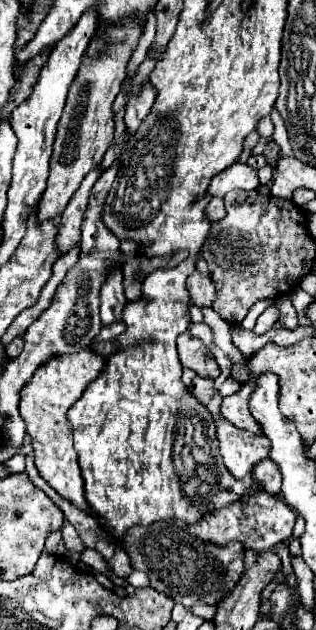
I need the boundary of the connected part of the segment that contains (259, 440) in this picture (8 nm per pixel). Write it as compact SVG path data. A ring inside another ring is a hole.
M214 416L214 424L220 442L222 462L234 478L244 478L252 472L256 462L268 456L270 442L266 436L242 432L226 422L226 418L222 416Z

